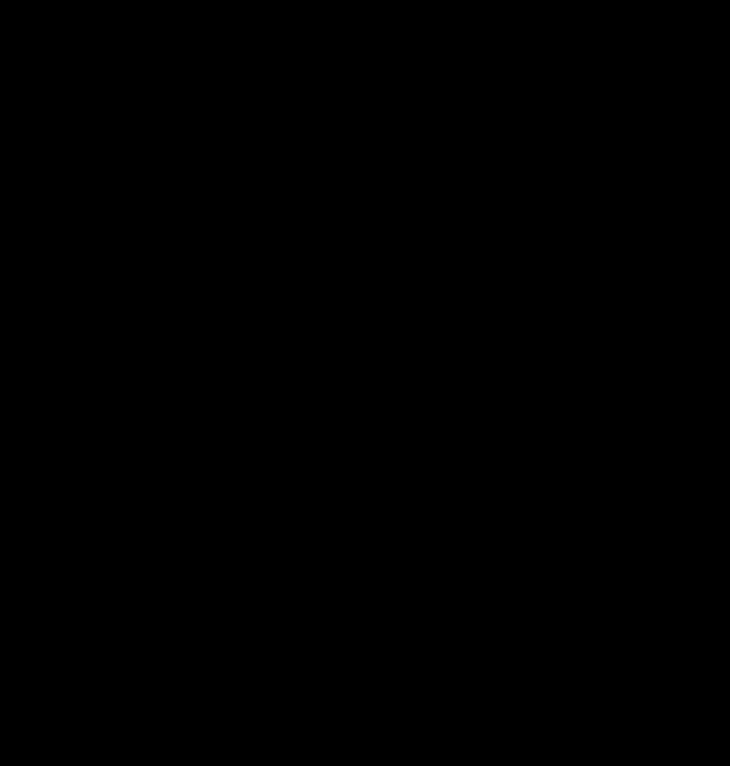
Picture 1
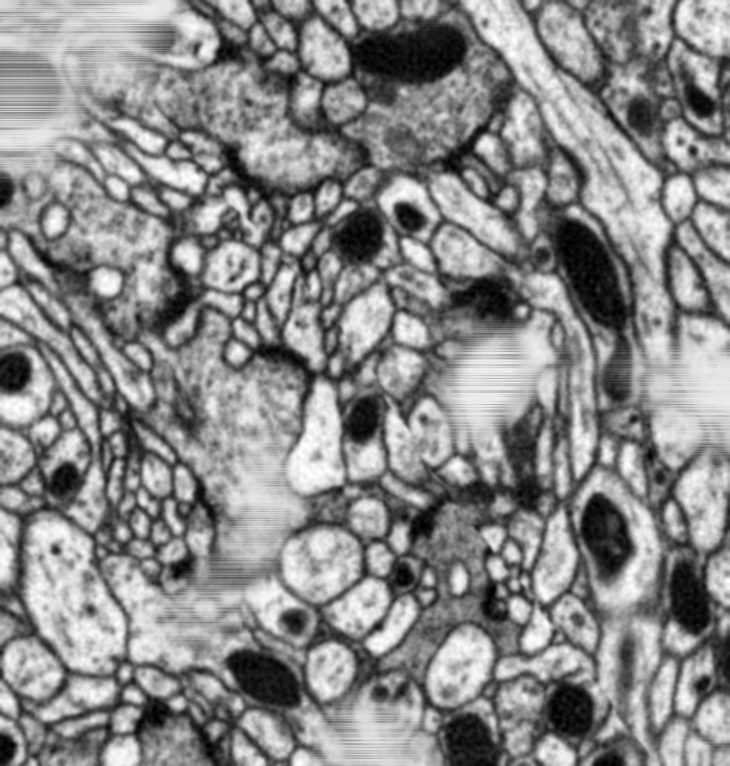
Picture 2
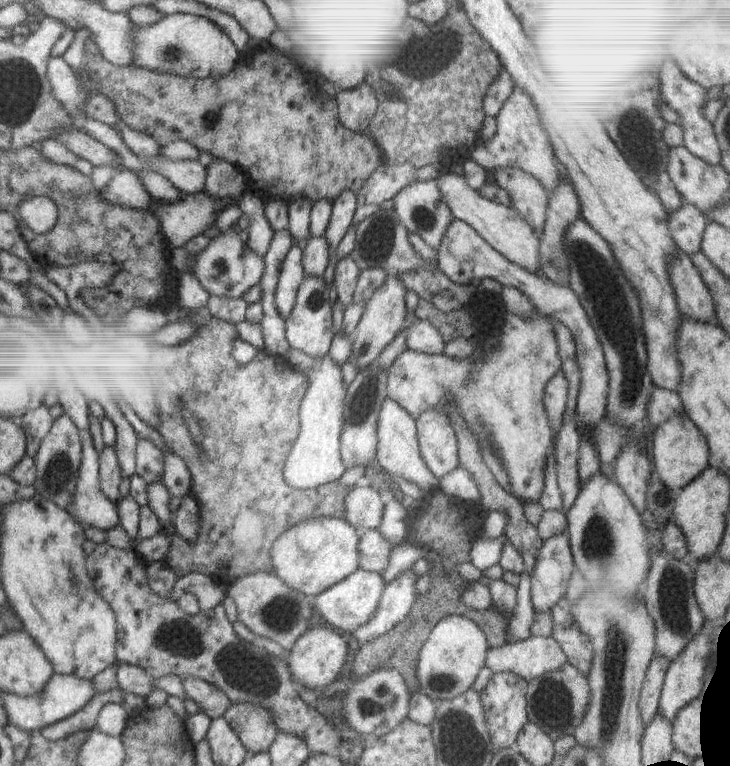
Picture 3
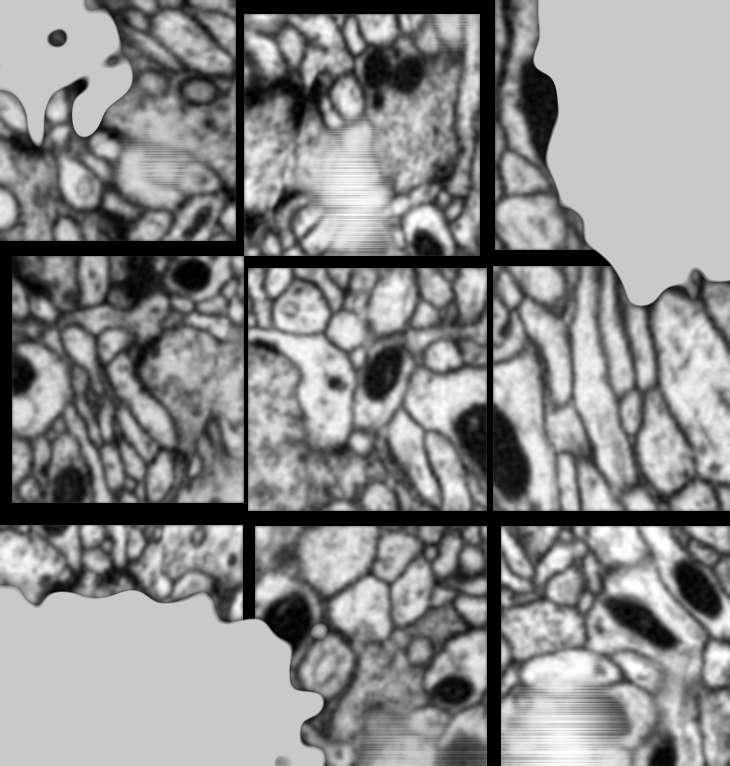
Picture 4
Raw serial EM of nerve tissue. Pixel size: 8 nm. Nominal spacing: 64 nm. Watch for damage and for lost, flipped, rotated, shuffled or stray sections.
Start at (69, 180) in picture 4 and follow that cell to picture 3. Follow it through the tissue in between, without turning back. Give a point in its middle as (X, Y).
(126, 191)

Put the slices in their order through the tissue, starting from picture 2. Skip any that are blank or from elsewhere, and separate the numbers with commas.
2, 3, 4

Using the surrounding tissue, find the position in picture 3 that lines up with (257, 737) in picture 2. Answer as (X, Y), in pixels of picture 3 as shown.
(239, 727)

